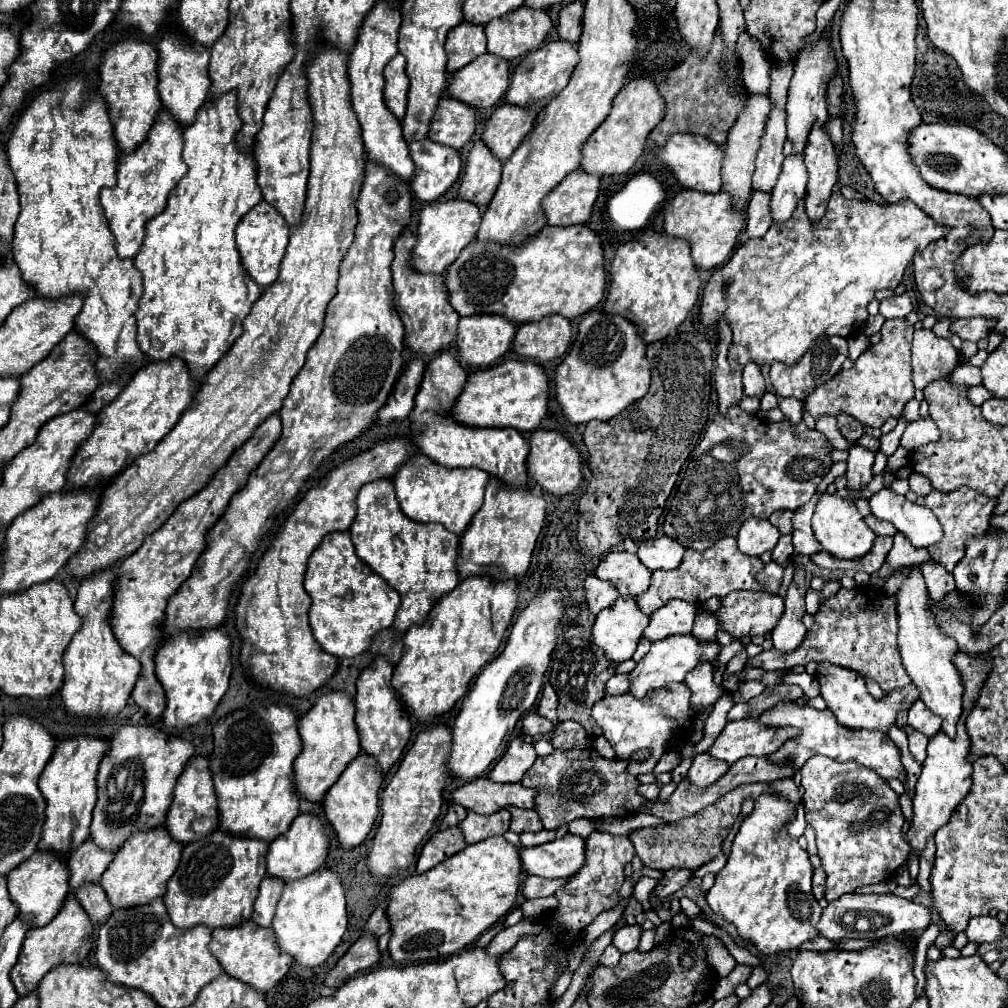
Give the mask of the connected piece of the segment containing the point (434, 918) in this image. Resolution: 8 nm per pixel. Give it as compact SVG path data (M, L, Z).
M491 837L487 841L467 845L463 851L451 855L437 867L429 869L429 873L411 875L399 881L389 889L385 909L391 927L391 939L389 939L391 959L399 965L411 965L421 961L437 961L461 951L471 941L475 941L483 931L493 927L501 917L505 917L509 909L513 909L521 883L519 875L521 875L519 849L507 843L503 837Z

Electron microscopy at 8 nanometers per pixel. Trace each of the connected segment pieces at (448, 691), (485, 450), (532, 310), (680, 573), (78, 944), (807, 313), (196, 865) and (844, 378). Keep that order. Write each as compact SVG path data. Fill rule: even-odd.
M473 575L457 589L443 595L429 611L427 621L411 625L405 633L403 657L393 673L393 689L399 693L407 711L419 721L431 721L449 711L467 691L475 675L497 653L507 627L517 609L517 581L495 583L489 577Z
M441 351L437 357L433 357L427 363L423 383L415 397L415 407L409 415L409 419L411 419L409 439L423 455L431 457L439 465L479 467L479 469L487 471L489 475L495 475L501 481L505 481L509 487L525 485L525 481L527 481L525 459L529 453L529 443L525 441L525 437L519 431L459 425L459 421L455 421L451 417L451 409L453 409L455 401L459 399L459 393L463 391L465 381L467 381L465 369L449 351Z
M547 225L537 237L529 239L521 247L471 241L471 245L467 245L467 249L463 249L463 253L459 255L459 261L455 261L455 265L447 269L445 287L449 291L449 303L461 317L495 313L519 325L529 321L539 321L545 315L555 315L555 313L567 319L575 319L591 311L603 299L605 293L603 247L599 235L591 231L587 225L573 225L573 227Z
M725 537L703 553L687 549L681 565L677 569L671 569L671 571L657 569L657 571L653 571L649 589L643 595L637 595L635 601L637 601L639 609L645 615L649 615L649 613L657 611L659 607L663 607L669 599L681 599L681 601L699 605L699 603L705 603L709 597L725 597L727 593L737 591L737 589L759 591L759 585L755 581L755 573L761 567L763 567L763 561L759 557L743 555L737 549L735 537Z
M69 895L63 903L63 907L59 909L59 913L51 919L51 923L47 923L45 927L37 927L31 929L23 941L19 959L15 963L15 967L11 969L9 977L17 989L19 995L27 995L31 991L35 991L39 987L41 977L51 971L51 967L55 967L57 963L79 963L83 961L93 945L93 923L87 917L85 909L79 907L79 901Z
M833 193L827 205L833 207L833 211L827 209L819 221L811 221L807 217L803 201L805 199L799 199L791 219L773 223L763 237L741 243L721 271L713 273L711 281L703 289L699 313L705 331L717 333L719 317L723 317L733 331L727 355L731 371L739 371L747 363L765 367L775 361L791 367L805 355L809 343L817 337L849 337L851 333L861 331L869 317L867 303L875 297L875 291L895 289L901 283L905 267L913 259L915 251L947 235L947 227L935 225L911 201L901 201L899 205L877 205L871 201L845 199L841 193Z
M213 831L205 839L187 843L183 847L181 863L167 883L165 905L175 927L189 929L197 923L215 927L233 927L247 921L253 913L253 901L259 883L267 875L265 855L269 843L261 839L243 839L239 835Z
M887 319L880 331L882 335L881 343L871 345L867 351L863 351L851 369L841 369L831 381L827 381L819 389L815 389L815 393L811 393L805 399L805 411L811 413L813 419L821 419L823 415L837 417L841 413L847 413L865 427L881 427L889 417L899 417L905 403L909 399L913 399L913 395L915 395L911 366L913 331L915 329L911 325L907 325L905 319Z

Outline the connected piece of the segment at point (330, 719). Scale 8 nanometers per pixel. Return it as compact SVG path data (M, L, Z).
M329 691L317 697L313 707L299 719L303 751L295 759L295 785L305 799L321 801L327 789L339 779L339 773L343 773L351 757L355 757L361 751L357 725L353 717L355 717L353 699L343 691Z

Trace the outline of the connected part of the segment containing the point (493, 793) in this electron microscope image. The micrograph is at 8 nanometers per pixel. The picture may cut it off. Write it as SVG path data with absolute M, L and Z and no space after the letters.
M477 777L451 793L453 803L463 805L479 815L491 815L509 805L533 809L533 797L535 789L527 789L521 783L493 783L487 777Z

